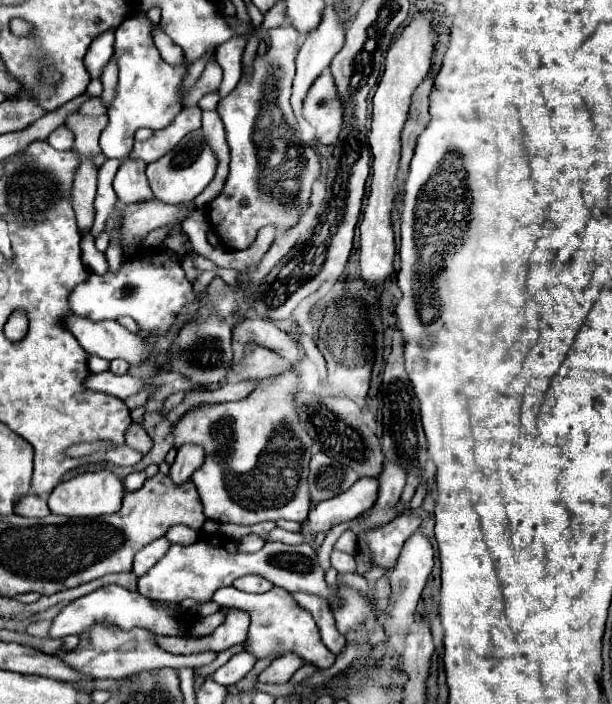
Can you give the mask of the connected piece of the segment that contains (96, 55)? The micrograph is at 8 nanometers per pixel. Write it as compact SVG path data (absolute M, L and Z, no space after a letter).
M107 30L107 34L95 38L95 42L91 42L87 56L85 56L85 66L91 74L91 78L99 78L103 66L109 62L109 58L113 56L113 30Z

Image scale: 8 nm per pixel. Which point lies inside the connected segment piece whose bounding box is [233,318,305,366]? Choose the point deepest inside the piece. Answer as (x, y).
(256, 330)

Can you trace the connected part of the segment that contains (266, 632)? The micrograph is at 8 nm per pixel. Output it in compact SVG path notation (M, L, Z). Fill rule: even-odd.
M229 586L229 588L219 588L213 594L213 602L217 602L221 608L231 606L231 608L241 608L243 612L249 614L251 618L251 626L249 626L249 634L247 640L243 642L245 652L255 654L255 658L279 658L287 652L297 654L301 660L305 660L307 664L313 664L317 668L331 668L335 662L335 654L329 652L325 648L325 644L321 642L321 634L319 628L313 620L313 616L301 608L291 594L287 594L283 588L271 588L265 594L247 594L247 592L239 592L237 588Z

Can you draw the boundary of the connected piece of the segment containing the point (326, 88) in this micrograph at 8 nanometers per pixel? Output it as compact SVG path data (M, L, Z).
M321 74L311 86L303 118L315 128L321 144L335 144L343 124L343 102L337 98L337 86L331 74Z

